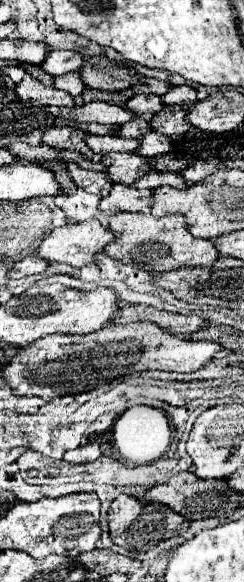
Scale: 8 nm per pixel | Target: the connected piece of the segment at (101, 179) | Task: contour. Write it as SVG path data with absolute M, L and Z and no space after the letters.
M72 162L66 164L66 168L68 168L72 180L80 188L84 188L86 192L94 192L94 194L106 196L112 190L112 186L114 186L114 182L108 178L106 172L90 172L90 170L84 170L84 168L80 168L78 164L72 164Z

